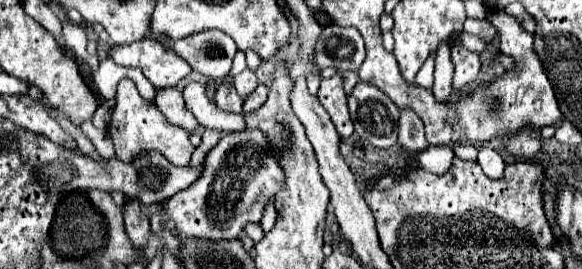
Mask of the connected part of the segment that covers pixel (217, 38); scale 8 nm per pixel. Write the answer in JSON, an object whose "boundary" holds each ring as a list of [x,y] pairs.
{"boundary":[[[200,31],[198,35],[188,35],[186,39],[178,39],[172,43],[172,49],[182,57],[186,59],[186,63],[196,69],[198,73],[204,73],[208,77],[214,77],[214,79],[222,79],[224,75],[230,73],[230,67],[232,67],[232,59],[236,55],[236,43],[226,37],[224,33],[220,31]]]}

